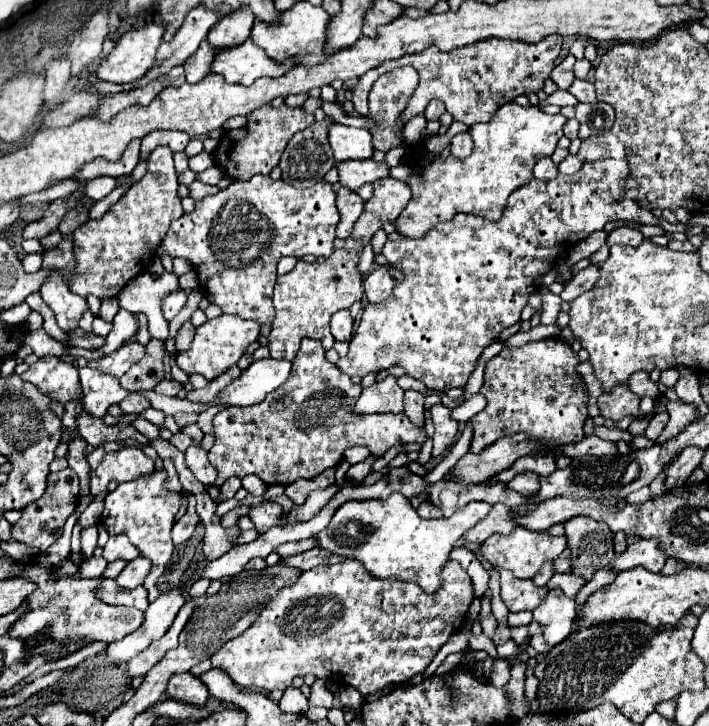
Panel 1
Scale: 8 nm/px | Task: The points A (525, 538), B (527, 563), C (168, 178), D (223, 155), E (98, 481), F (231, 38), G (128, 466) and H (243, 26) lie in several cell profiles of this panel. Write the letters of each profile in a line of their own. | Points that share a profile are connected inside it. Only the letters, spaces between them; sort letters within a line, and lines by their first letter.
A B
C
D
E G
F H

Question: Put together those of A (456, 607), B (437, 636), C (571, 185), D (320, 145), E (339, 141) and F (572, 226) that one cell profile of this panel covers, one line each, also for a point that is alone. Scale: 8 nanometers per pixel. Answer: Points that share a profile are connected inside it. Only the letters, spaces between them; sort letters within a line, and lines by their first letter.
A B
C F
D
E

